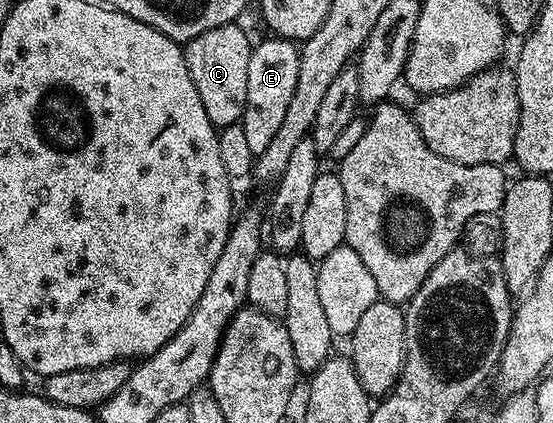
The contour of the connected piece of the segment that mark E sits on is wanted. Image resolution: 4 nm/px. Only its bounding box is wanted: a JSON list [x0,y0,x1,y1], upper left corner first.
[240,36,300,156]

